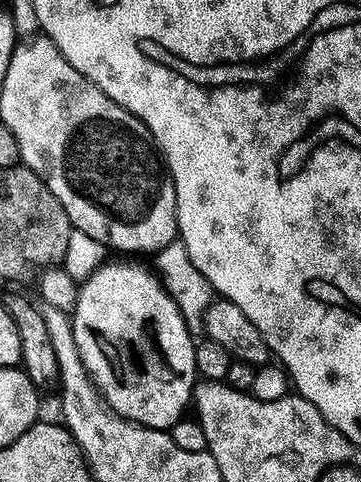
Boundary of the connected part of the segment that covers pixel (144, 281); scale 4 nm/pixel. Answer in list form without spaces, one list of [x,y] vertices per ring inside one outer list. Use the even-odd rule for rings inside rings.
[[[105,262],[96,271],[89,274],[87,280],[79,285],[77,304],[70,312],[72,329],[74,330],[74,344],[78,346],[78,354],[86,366],[88,377],[96,383],[96,389],[100,391],[100,397],[108,403],[109,408],[113,408],[119,416],[125,416],[127,420],[132,420],[135,424],[142,424],[145,428],[171,430],[179,420],[185,419],[187,412],[184,411],[187,408],[189,411],[194,400],[194,389],[198,383],[198,373],[194,362],[197,341],[194,339],[193,333],[188,331],[188,323],[184,320],[180,307],[176,305],[174,298],[164,287],[161,277],[151,267],[148,268],[143,268],[140,264],[111,264],[111,262]]]

